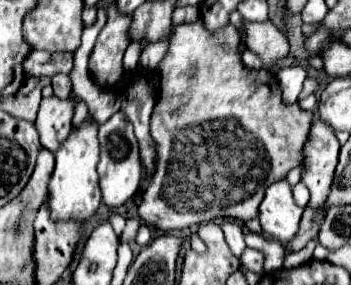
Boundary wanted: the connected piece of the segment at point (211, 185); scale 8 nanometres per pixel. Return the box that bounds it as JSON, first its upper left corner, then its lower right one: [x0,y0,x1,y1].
[139,19,313,231]

